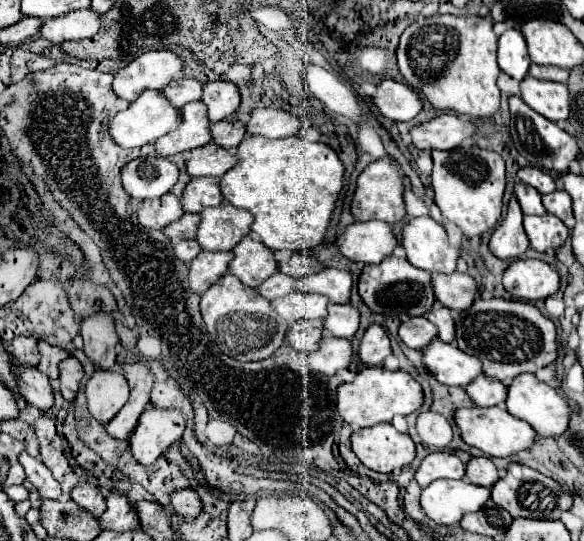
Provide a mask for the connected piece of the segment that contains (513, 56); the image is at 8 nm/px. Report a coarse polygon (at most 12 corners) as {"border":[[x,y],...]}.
{"border":[[511,28],[499,36],[499,68],[515,80],[529,72],[525,38]]}

